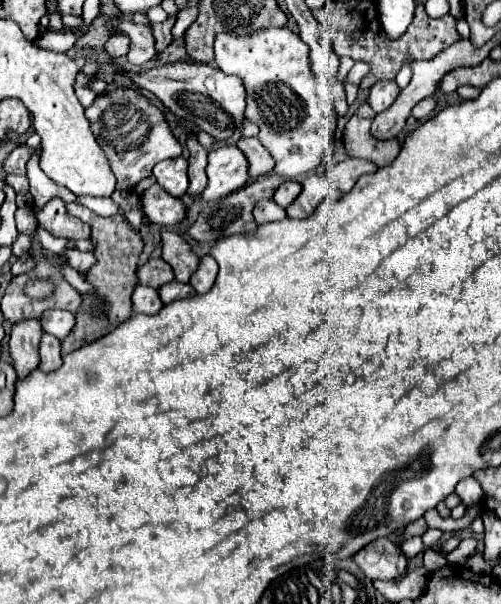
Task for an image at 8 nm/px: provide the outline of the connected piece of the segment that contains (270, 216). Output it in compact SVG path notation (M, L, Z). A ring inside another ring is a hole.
M264 200L264 202L258 202L258 206L254 208L254 218L256 218L256 224L278 222L286 218L286 210L282 210L274 200Z

